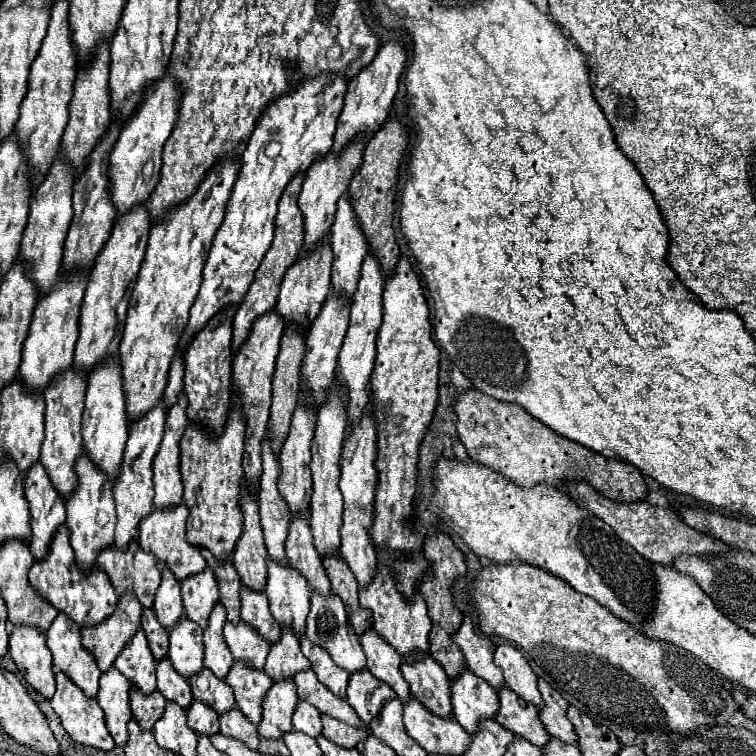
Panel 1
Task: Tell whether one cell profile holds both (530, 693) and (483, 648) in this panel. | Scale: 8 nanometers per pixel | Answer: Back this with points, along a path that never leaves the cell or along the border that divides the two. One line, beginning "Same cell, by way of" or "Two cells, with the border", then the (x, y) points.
Two cells, with the border (496, 647), (494, 652), (494, 662), (499, 666), (499, 669), (502, 669), (503, 677), (505, 680), (505, 687)

